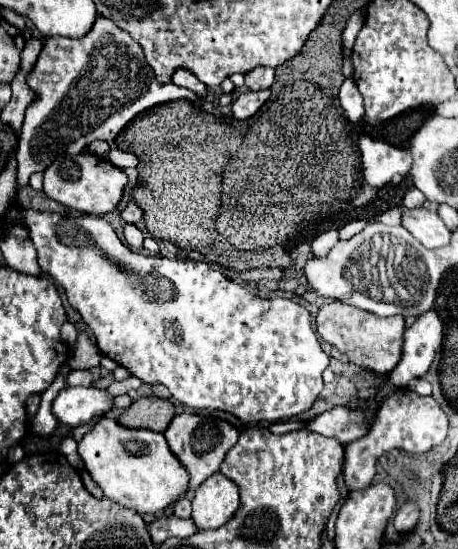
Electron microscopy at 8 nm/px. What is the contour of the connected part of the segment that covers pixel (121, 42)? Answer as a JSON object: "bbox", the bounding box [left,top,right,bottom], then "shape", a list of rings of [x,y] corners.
{"bbox":[16,16,198,186],"shape":[[[102,16],[92,26],[92,32],[84,38],[46,38],[34,68],[28,72],[26,84],[34,90],[34,102],[26,110],[16,152],[18,186],[26,186],[32,172],[44,172],[60,154],[80,154],[92,140],[114,140],[116,132],[120,132],[132,118],[156,104],[178,98],[198,98],[194,92],[176,84],[160,84],[144,60],[142,48],[112,20]]]}

